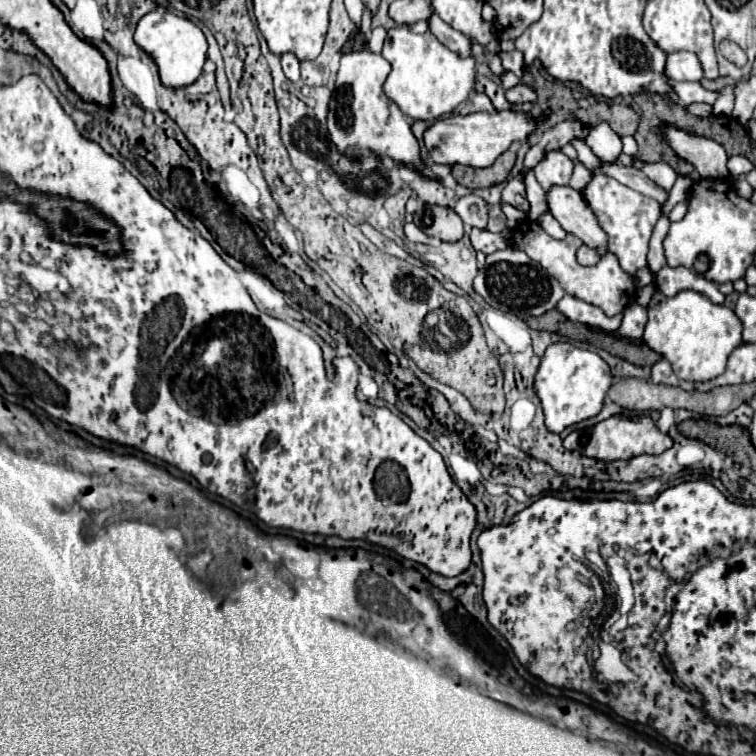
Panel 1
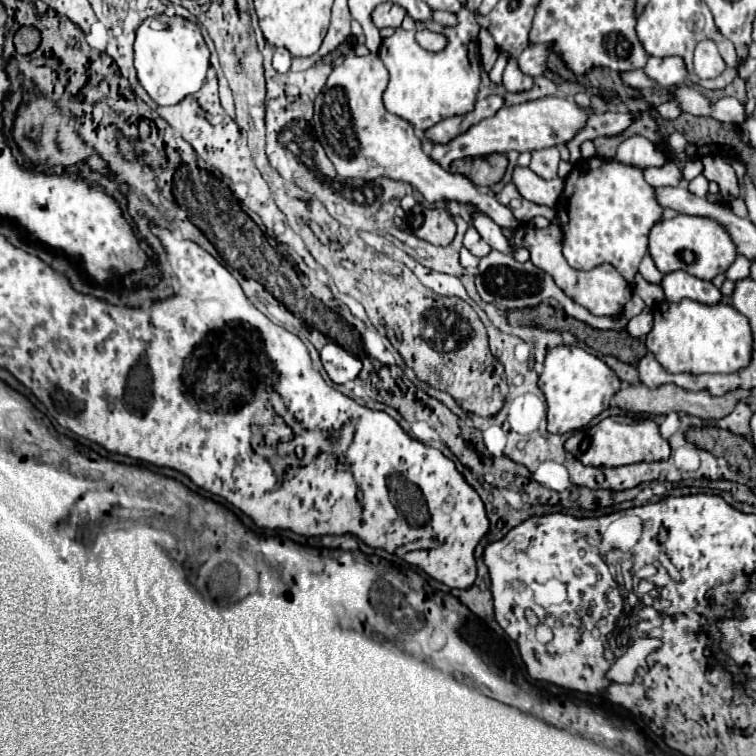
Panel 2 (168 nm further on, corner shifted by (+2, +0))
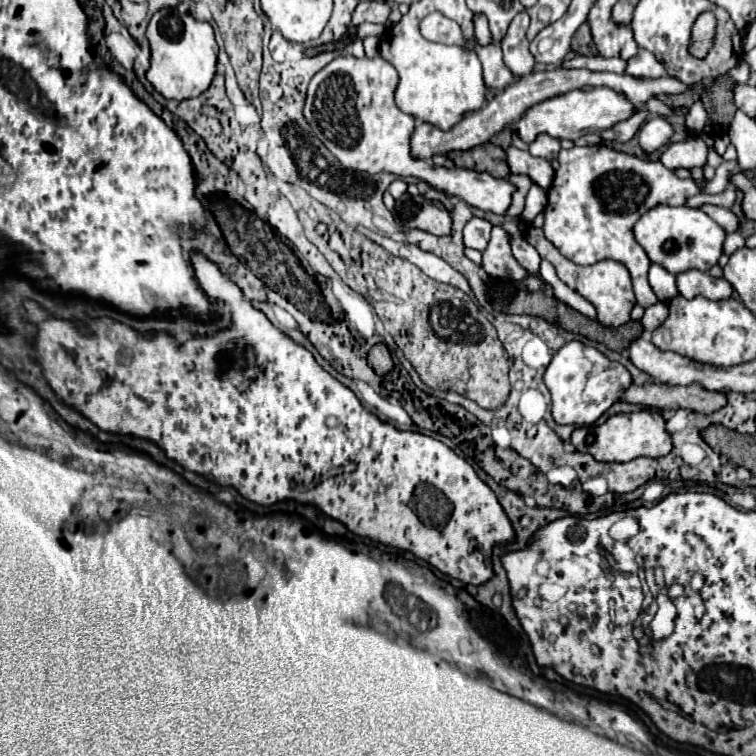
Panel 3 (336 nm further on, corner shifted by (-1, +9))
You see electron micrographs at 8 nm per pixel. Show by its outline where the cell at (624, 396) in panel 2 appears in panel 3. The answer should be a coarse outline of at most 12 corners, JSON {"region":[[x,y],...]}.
{"region":[[632,384],[624,400],[646,408],[712,414],[722,392],[702,386]]}

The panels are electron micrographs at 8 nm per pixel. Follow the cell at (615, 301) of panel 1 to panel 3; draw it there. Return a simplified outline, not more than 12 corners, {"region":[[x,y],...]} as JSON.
{"region":[[540,228],[524,238],[558,278],[622,326],[636,306],[630,272],[616,260],[578,266]]}

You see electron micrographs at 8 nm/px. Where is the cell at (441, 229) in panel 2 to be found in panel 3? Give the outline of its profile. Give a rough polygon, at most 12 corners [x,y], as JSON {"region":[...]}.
{"region":[[424,200],[406,228],[446,236],[452,220],[442,204]]}

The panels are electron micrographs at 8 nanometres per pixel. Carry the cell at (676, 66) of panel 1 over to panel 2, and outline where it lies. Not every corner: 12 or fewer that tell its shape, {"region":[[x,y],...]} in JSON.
{"region":[[651,57],[645,73],[661,87],[687,79],[681,57]]}

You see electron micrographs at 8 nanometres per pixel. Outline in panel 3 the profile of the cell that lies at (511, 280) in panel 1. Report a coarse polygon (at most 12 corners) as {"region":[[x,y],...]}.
{"region":[[520,220],[492,226],[482,266],[494,278],[524,280],[526,270],[510,250]]}

